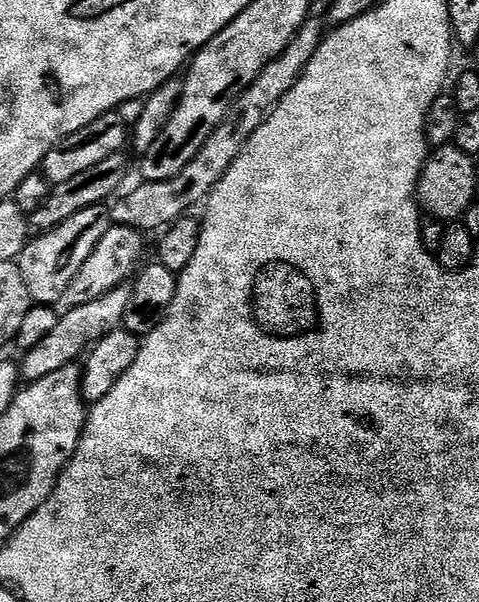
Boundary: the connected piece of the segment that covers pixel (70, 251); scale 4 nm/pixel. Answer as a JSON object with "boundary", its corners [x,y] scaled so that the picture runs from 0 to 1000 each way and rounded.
{"boundary":[[[207,341],[167,347],[167,354],[142,360],[134,374],[90,390],[69,392],[33,432],[50,460],[50,473],[58,473],[65,498],[79,507],[127,505],[142,473],[150,473],[150,460],[167,453],[175,434],[184,434],[192,414],[209,407],[209,394],[225,387],[232,374],[228,342]]]}

